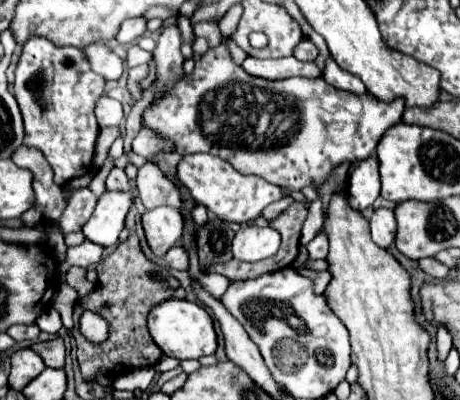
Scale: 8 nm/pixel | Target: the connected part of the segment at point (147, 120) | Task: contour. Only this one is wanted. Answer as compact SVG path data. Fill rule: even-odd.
M227 41L209 49L197 63L191 75L185 75L183 81L177 81L167 95L155 99L143 111L143 123L157 133L159 137L171 141L173 151L187 155L187 153L209 153L221 159L227 159L237 171L253 173L269 183L279 187L289 187L299 191L307 185L323 185L331 169L343 161L357 161L367 159L377 141L383 133L401 121L405 111L403 99L393 99L389 103L375 99L371 93L361 97L363 109L359 113L349 113L347 109L337 111L323 111L319 99L315 97L319 79L303 79L291 77L283 81L265 81L253 75L247 75L243 67L235 65L231 53L227 49Z

